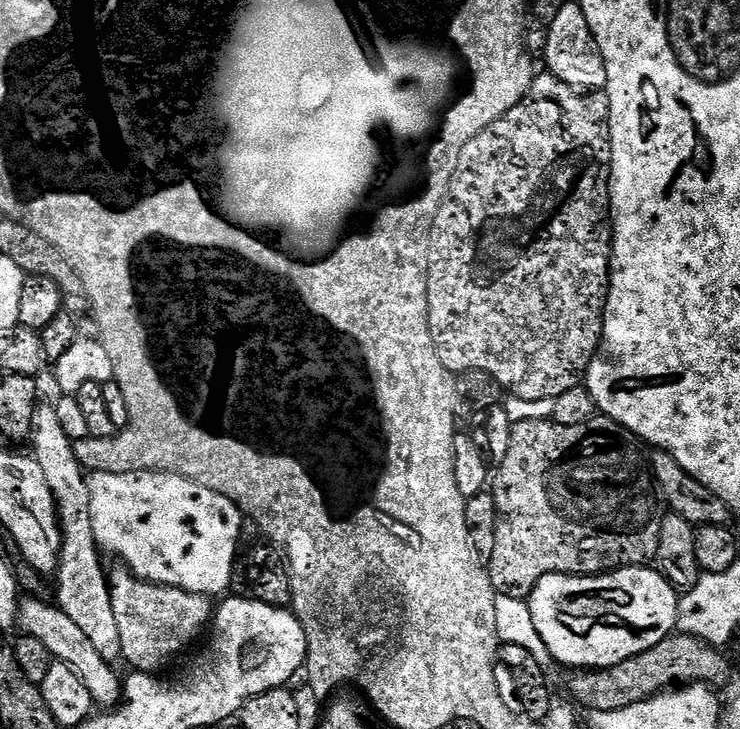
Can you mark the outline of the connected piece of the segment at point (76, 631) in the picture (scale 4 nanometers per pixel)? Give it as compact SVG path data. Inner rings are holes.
M21 599L20 614L18 617L18 628L25 636L33 636L50 650L53 661L61 664L69 664L82 678L86 690L90 690L90 698L93 705L100 710L112 710L121 703L122 700L122 680L116 677L113 665L86 638L84 633L71 618L66 618L66 614L55 603L43 604L40 600Z

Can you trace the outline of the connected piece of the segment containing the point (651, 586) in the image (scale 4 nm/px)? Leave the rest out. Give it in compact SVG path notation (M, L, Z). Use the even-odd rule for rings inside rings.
M652 566L642 568L619 568L616 572L610 572L602 576L563 576L562 574L550 574L538 582L538 586L532 591L527 599L530 614L533 615L534 626L538 634L542 636L546 648L552 655L557 665L565 664L568 670L595 670L598 668L609 668L626 662L626 658L634 658L662 642L667 636L673 635L676 627L676 604L678 601L677 589L666 579L659 570Z

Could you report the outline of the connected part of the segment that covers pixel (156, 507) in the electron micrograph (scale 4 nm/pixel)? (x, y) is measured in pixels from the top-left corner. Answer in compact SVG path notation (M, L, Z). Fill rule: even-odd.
M93 472L87 477L87 482L96 543L107 555L109 552L117 556L120 559L117 561L123 562L133 576L147 580L149 584L165 584L209 598L223 597L229 591L227 588L232 584L240 527L246 524L240 507L230 502L230 498L214 490L206 490L206 486L198 486L198 482L173 472Z

